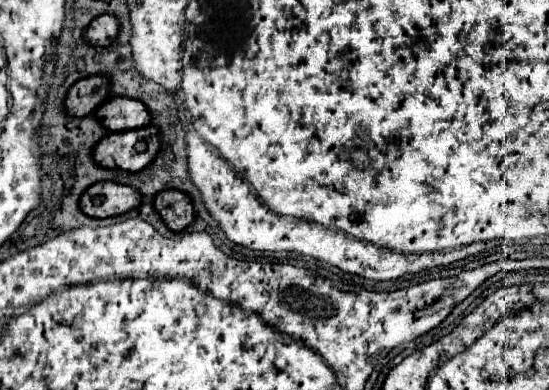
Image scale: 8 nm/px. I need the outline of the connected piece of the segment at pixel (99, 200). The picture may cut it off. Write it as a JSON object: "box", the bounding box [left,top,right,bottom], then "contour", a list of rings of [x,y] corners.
{"box":[80,182,140,218],"contour":[[[94,182],[80,196],[80,210],[90,218],[120,216],[140,204],[138,192],[116,182]]]}

